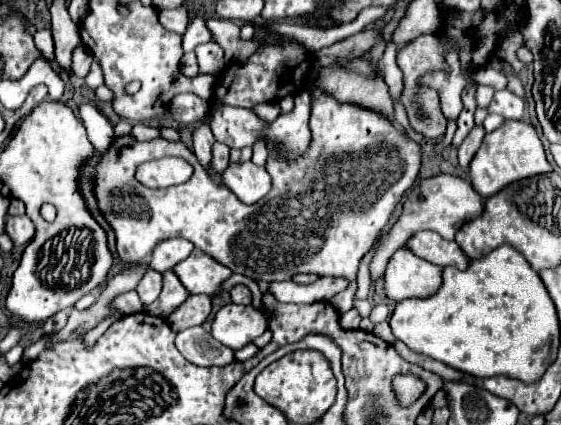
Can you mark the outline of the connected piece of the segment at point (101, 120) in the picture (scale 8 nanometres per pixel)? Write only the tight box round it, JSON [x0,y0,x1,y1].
[81,104,115,154]

